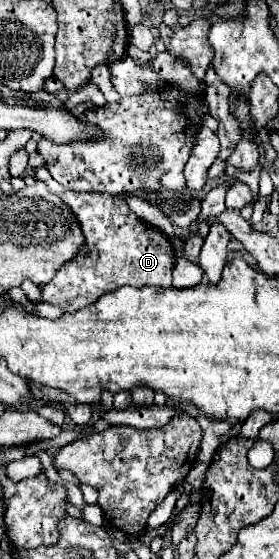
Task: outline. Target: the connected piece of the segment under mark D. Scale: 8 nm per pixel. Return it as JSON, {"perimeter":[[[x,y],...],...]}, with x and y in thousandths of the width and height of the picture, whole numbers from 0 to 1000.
{"perimeter":[[[165,299],[129,302],[129,320],[158,324],[194,349],[208,349],[222,360],[237,360],[237,367],[251,367],[308,424],[301,445],[323,449],[323,456],[287,456],[251,474],[229,474],[179,506],[143,513],[151,535],[165,542],[186,542],[237,560],[272,560],[344,542],[358,528],[387,521],[416,521],[437,510],[609,513],[616,478],[631,467],[609,428],[566,410],[509,399],[487,388],[487,381],[466,377],[459,363],[437,352],[222,338],[222,331],[186,320]]]}

